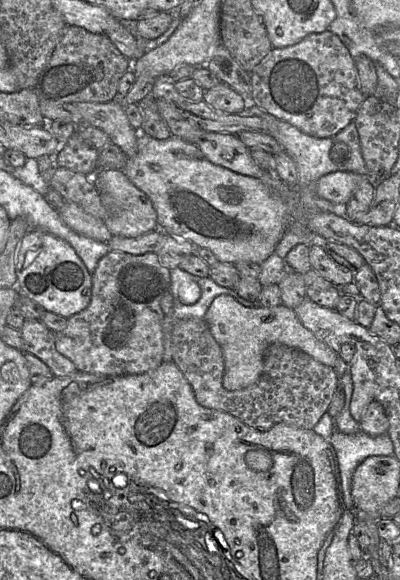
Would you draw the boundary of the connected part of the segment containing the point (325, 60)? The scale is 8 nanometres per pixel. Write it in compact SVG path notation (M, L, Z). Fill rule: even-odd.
M329 30L309 34L292 46L272 48L250 74L249 104L316 138L329 138L340 132L355 119L360 105L367 98L360 90L354 59L339 37Z

